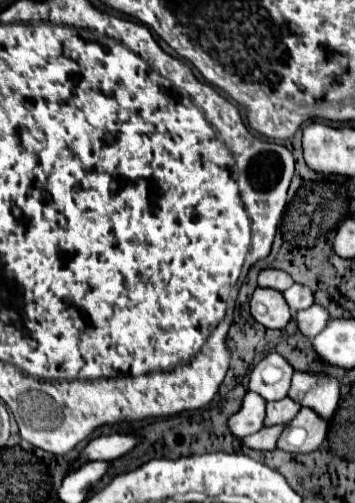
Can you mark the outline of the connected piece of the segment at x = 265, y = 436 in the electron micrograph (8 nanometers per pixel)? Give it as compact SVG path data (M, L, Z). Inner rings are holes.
M285 424L265 426L265 428L261 428L259 432L255 432L255 434L247 436L247 438L243 438L243 444L249 446L249 448L253 448L253 450L275 450L277 440L279 440L283 428L285 428Z

